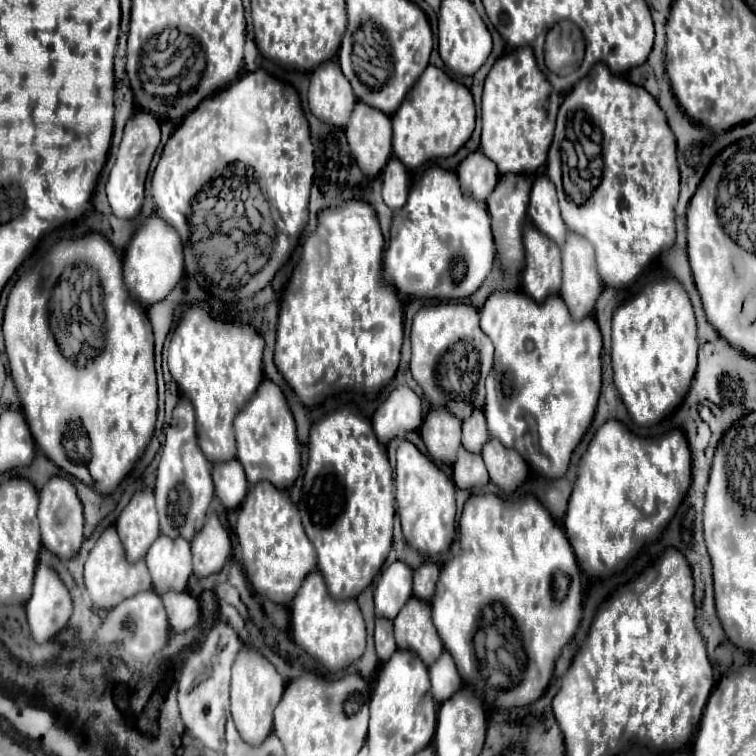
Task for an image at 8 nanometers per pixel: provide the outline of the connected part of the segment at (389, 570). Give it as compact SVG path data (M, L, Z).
M393 561L387 565L375 587L375 615L393 619L405 601L413 595L413 571L403 561Z

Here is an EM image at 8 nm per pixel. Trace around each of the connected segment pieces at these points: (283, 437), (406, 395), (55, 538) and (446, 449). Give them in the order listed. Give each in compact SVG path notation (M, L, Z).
M263 379L257 393L249 399L249 405L237 413L233 427L237 437L237 461L245 467L247 481L255 485L257 481L267 479L279 489L289 489L301 471L301 455L295 419L281 387L271 379Z
M397 385L377 407L371 419L373 431L377 439L387 445L395 435L417 429L423 419L421 413L421 399L407 385Z
M55 475L43 485L43 489L39 491L39 497L41 497L41 503L39 503L37 517L41 523L43 545L61 559L73 557L83 543L83 505L77 497L75 487L71 485L69 479Z
M431 409L427 413L427 417L423 419L423 425L419 429L423 441L425 441L425 447L429 451L429 455L437 461L443 461L443 463L453 463L455 461L455 455L457 455L457 449L461 447L461 419L459 417L453 417L453 413L449 413L449 409Z

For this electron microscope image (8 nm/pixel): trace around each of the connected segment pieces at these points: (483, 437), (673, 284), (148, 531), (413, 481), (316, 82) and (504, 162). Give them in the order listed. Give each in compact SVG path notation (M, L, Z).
M481 409L477 413L471 413L463 421L463 447L471 453L481 453L481 447L489 441L489 431L487 431L487 421Z
M663 277L649 283L637 297L623 303L615 311L611 365L613 365L615 387L619 389L621 399L635 423L639 425L657 423L677 405L681 405L697 367L697 329L695 329L695 315L689 295L675 277Z
M153 489L137 491L117 517L115 527L125 547L127 559L133 563L145 557L149 545L159 537L159 517Z
M403 439L397 447L395 465L395 501L401 517L403 535L421 555L443 553L451 547L455 535L455 485L453 481L411 441Z
M325 61L325 65L313 69L309 85L309 107L315 117L329 125L345 127L355 103L357 97L335 61Z
M529 45L511 49L493 63L483 85L481 151L495 161L499 173L535 175L545 165L559 105L561 93L557 93L537 69Z

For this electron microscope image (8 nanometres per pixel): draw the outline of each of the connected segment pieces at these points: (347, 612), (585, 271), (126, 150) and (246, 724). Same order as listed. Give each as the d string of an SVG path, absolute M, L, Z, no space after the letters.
M319 571L309 573L291 603L291 633L297 645L301 645L313 659L323 663L329 671L345 669L359 659L365 651L365 623L355 599L337 601L329 597L325 579Z
M567 233L567 241L561 247L561 257L563 257L563 285L561 285L559 295L567 303L573 319L583 319L593 313L595 301L597 301L599 293L603 291L603 281L601 281L601 277L597 273L597 265L595 265L593 245L589 245L589 241L585 241L585 237L581 237L577 233Z
M137 109L123 129L123 141L119 145L115 165L113 165L113 169L109 173L109 179L107 179L109 205L111 205L111 209L117 217L133 219L139 213L139 209L143 205L145 177L147 177L149 165L151 165L151 159L157 151L159 139L161 139L161 129L159 129L157 117L153 117L153 113L145 113L143 109Z
M243 645L231 667L231 715L243 741L259 745L273 729L273 709L285 691L285 679L255 647Z

